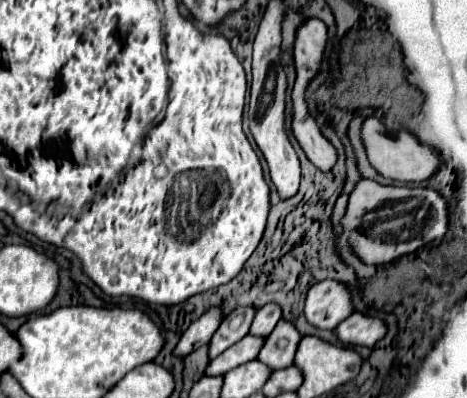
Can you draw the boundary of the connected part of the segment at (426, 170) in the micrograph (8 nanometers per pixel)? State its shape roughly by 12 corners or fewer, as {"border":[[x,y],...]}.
{"border":[[375,117],[361,125],[371,167],[391,181],[429,179],[437,153]]}

